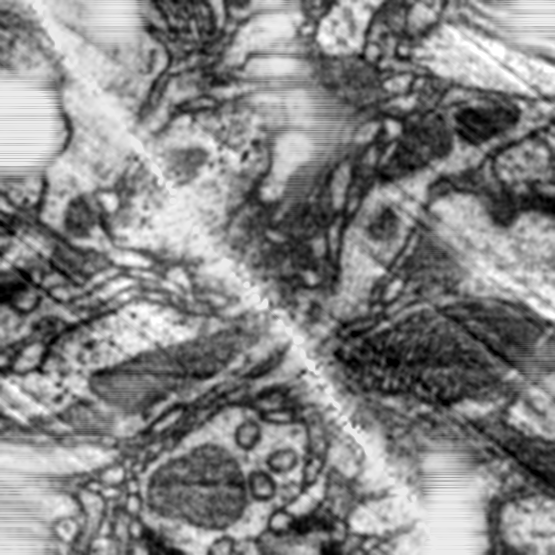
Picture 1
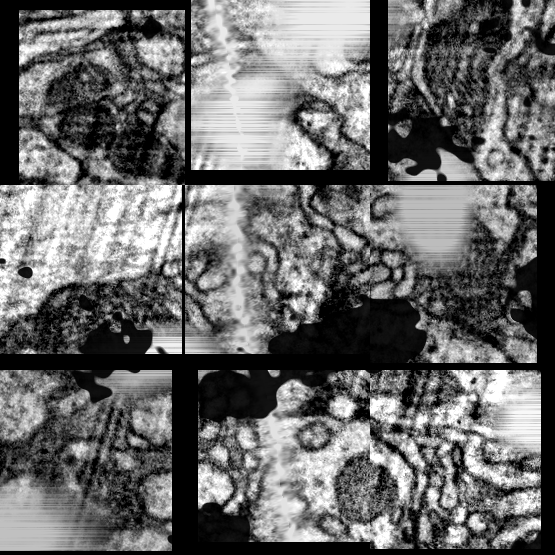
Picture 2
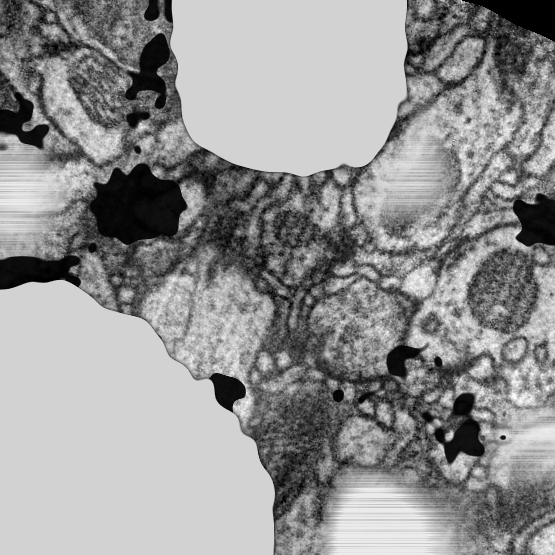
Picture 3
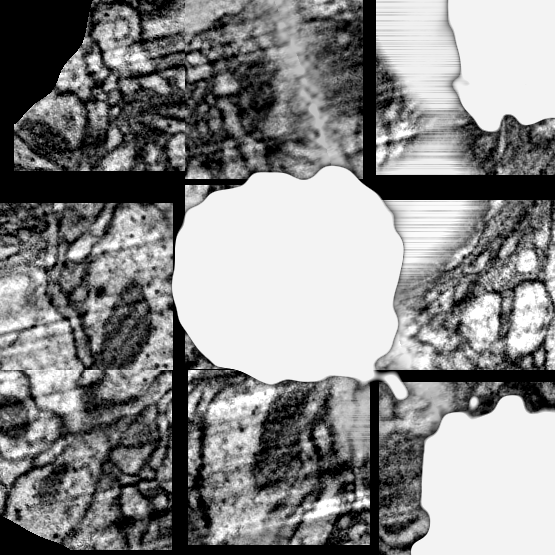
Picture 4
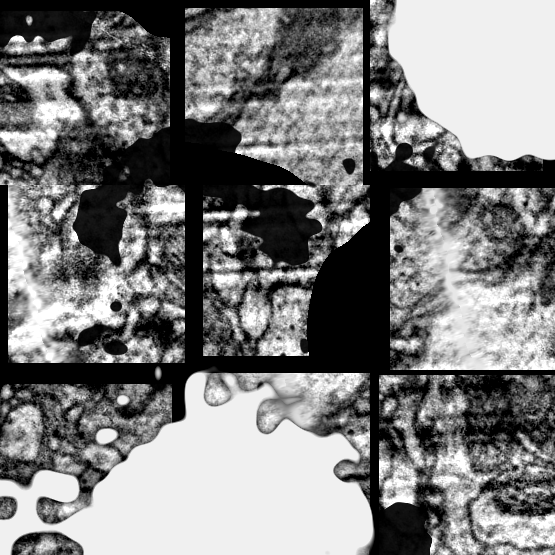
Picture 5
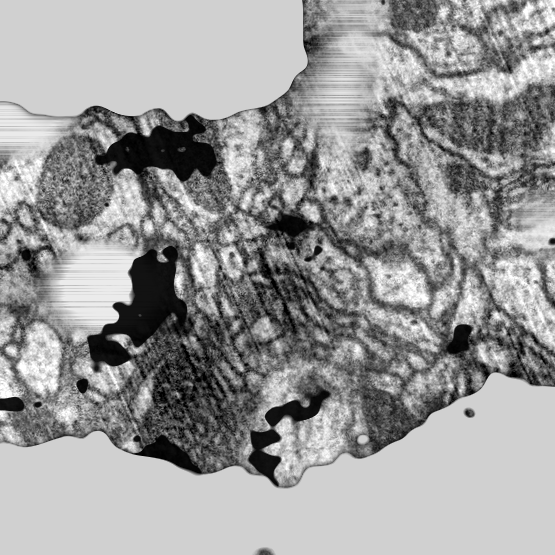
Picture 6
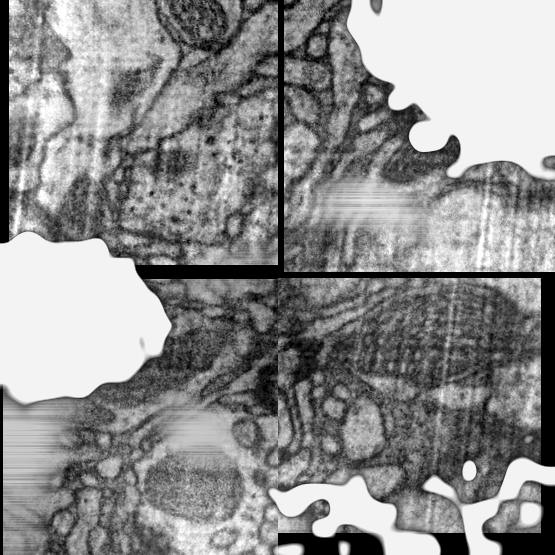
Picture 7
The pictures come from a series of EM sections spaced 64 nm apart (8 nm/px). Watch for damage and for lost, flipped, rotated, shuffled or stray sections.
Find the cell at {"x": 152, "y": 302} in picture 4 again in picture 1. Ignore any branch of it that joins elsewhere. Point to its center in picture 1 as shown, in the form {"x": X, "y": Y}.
{"x": 200, "y": 170}

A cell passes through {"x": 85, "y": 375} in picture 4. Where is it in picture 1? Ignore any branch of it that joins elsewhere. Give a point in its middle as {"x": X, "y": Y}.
{"x": 109, "y": 198}

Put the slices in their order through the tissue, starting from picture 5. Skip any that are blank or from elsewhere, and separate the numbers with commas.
5, 3, 2, 6, 7, 1, 4

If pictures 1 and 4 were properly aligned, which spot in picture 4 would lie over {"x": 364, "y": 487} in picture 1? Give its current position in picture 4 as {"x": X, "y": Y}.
{"x": 485, "y": 336}

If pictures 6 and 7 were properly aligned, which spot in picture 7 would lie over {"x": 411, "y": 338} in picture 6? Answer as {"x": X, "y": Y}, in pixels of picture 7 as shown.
{"x": 337, "y": 135}

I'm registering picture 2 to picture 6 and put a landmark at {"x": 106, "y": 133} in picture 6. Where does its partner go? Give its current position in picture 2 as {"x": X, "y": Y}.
{"x": 400, "y": 462}

